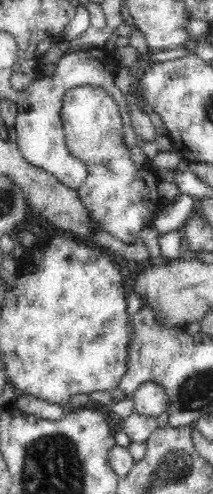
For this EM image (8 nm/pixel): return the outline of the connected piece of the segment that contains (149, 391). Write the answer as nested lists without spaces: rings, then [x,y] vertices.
[[[147,382],[132,395],[134,401],[133,414],[144,415],[148,418],[157,418],[161,413],[168,411],[170,399],[165,388],[155,382]]]

